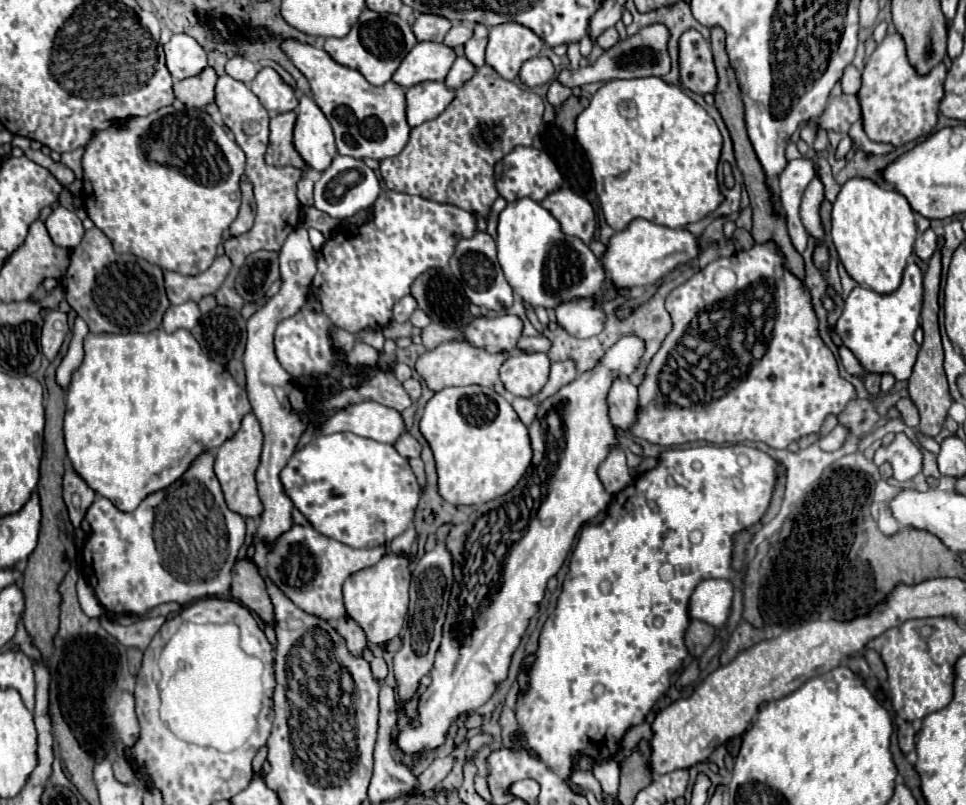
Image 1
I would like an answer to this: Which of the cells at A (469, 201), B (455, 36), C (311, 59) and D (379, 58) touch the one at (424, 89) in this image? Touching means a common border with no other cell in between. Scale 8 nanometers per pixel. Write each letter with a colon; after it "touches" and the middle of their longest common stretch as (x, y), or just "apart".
A: touches (438, 114)
B: apart
C: touches (405, 109)
D: apart

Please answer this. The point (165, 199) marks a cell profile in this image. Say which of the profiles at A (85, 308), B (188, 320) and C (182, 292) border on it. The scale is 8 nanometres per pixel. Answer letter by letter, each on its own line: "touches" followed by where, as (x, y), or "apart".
A: touches (128, 252)
B: apart
C: touches (192, 275)

